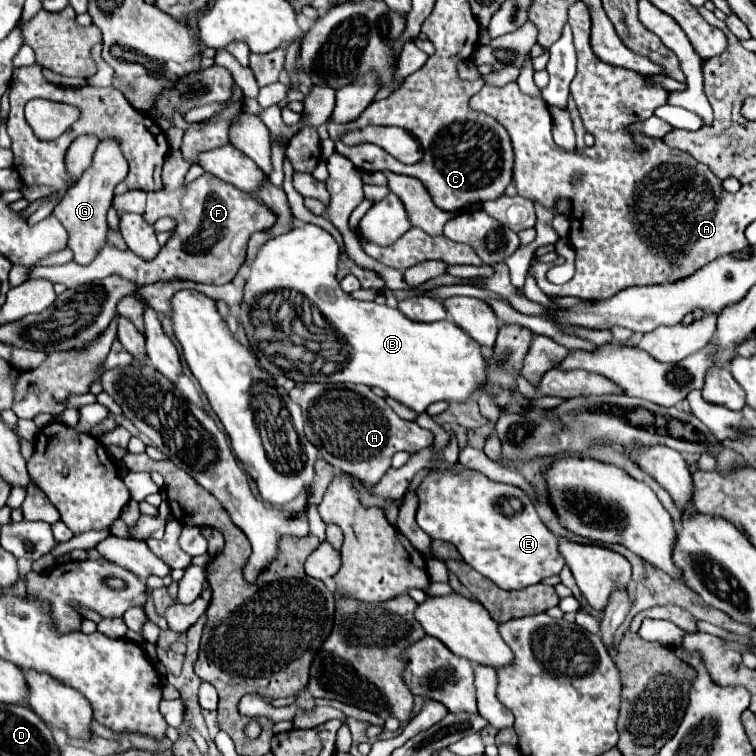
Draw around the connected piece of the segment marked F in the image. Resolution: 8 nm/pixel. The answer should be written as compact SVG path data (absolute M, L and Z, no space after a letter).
M171 150L165 158L163 166L163 180L165 188L159 192L147 194L147 208L145 208L145 222L155 224L159 218L173 218L177 226L173 228L167 244L161 248L157 258L145 262L133 252L121 252L113 246L103 246L97 258L81 266L77 262L67 262L63 266L43 268L33 266L29 270L31 278L45 278L53 284L63 284L67 288L83 286L97 278L107 278L109 274L123 274L123 278L133 280L137 286L145 286L157 280L193 280L203 284L227 284L237 274L239 266L245 260L247 240L253 232L267 230L275 222L275 214L259 200L251 198L249 194L229 186L229 182L221 182L221 178L213 178L213 174L205 172L201 178L191 182L187 188L183 184L183 176L187 174L187 162L181 158L179 150Z

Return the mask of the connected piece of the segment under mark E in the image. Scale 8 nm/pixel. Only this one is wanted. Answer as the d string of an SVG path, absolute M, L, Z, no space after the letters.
M467 470L465 474L435 474L429 472L425 480L415 490L419 496L417 506L417 524L423 532L427 532L433 540L445 540L455 544L461 558L479 574L495 582L503 590L521 590L525 586L537 584L547 576L557 576L565 560L557 550L557 536L549 532L549 528L537 516L537 510L531 498L517 486L493 482L481 472Z

